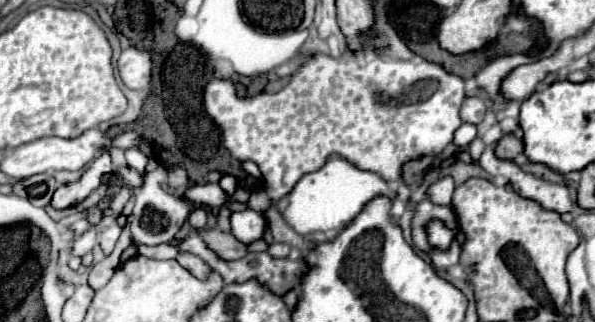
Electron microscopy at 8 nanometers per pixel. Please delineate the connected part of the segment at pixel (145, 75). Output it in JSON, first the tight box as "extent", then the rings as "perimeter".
{"extent":[119,47,151,89],"perimeter":[[[129,47],[119,57],[119,75],[129,89],[147,89],[151,83],[151,53]]]}

